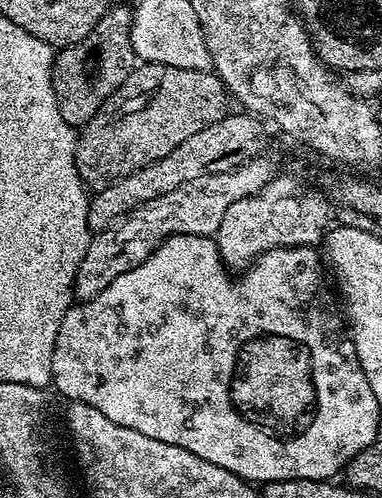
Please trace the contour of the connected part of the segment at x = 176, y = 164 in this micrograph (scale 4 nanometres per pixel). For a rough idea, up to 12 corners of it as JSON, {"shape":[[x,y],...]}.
{"shape":[[227,114],[172,154],[109,181],[89,227],[261,153],[263,125]]}

